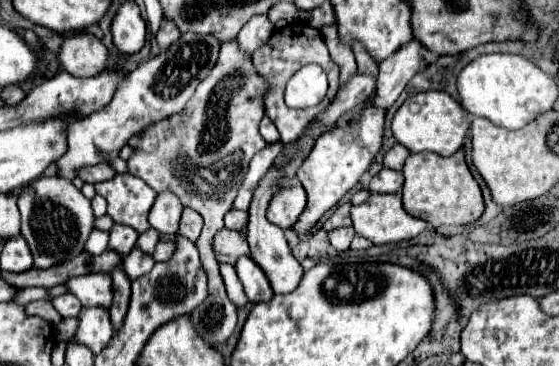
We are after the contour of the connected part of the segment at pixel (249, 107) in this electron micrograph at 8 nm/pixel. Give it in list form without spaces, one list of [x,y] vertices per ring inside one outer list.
[[[236,39],[224,43],[220,57],[210,77],[196,87],[196,93],[186,103],[180,113],[174,113],[154,125],[144,133],[134,135],[128,145],[134,149],[128,163],[128,173],[144,179],[156,193],[172,191],[180,197],[182,205],[192,207],[204,219],[202,237],[198,237],[196,247],[200,251],[202,265],[208,273],[210,295],[196,307],[190,317],[196,331],[210,345],[224,343],[236,327],[236,307],[230,303],[218,263],[212,251],[212,237],[224,229],[224,215],[232,209],[234,195],[242,185],[246,167],[254,153],[266,147],[266,141],[258,133],[260,119],[264,117],[264,95],[268,91],[268,81],[258,75],[252,59],[244,55]]]

